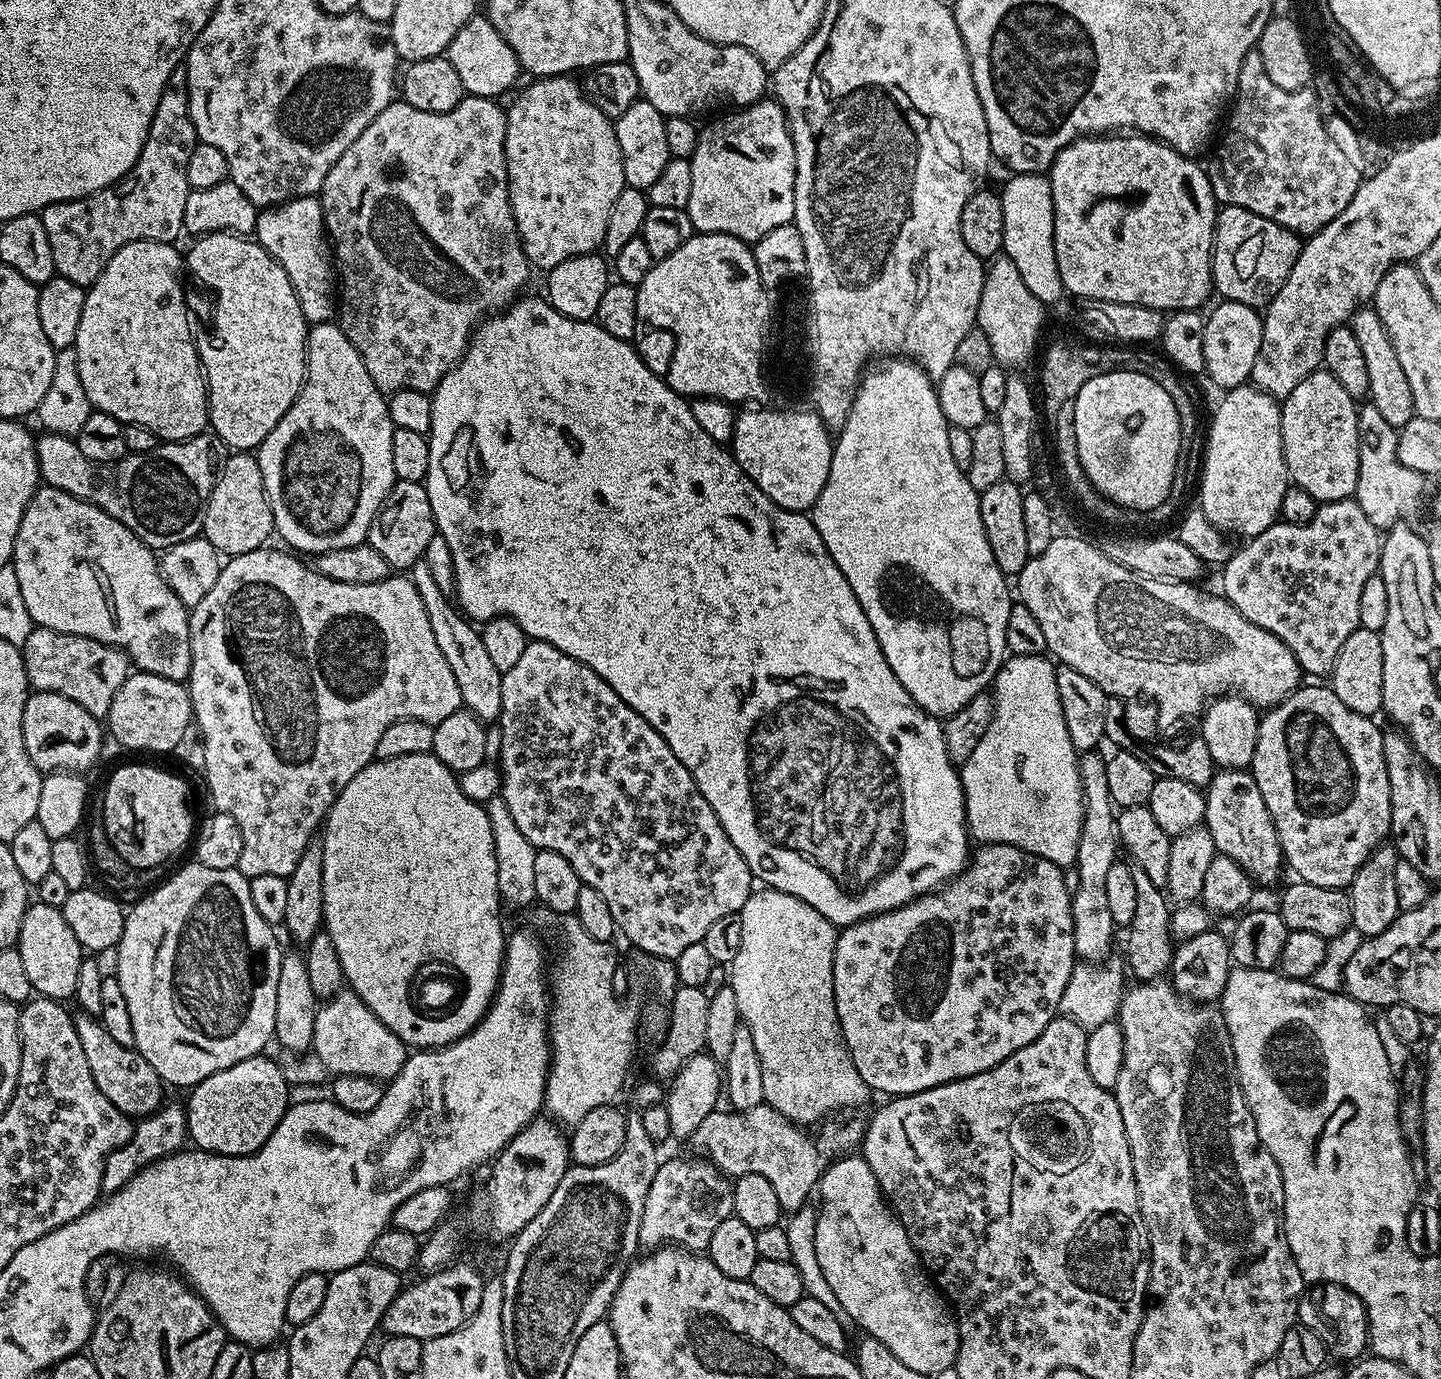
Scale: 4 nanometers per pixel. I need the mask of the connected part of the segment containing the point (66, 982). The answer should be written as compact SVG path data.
M29 903L22 918L18 947L22 954L22 963L26 965L26 975L32 983L33 993L61 1002L67 1001L67 996L68 999L75 997L82 949L78 938L74 938L74 930L66 926L66 918L55 903Z

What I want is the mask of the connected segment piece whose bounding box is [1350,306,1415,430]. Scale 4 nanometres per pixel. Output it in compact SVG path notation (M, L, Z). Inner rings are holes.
M1361 306L1352 314L1350 327L1354 338L1358 338L1358 347L1366 361L1366 370L1370 377L1369 401L1397 430L1403 428L1406 422L1415 415L1413 395L1410 391L1410 381L1402 370L1402 362L1398 362L1398 354L1394 350L1394 342L1390 342L1390 334L1386 334L1386 326L1382 326L1382 318L1378 318L1375 307Z

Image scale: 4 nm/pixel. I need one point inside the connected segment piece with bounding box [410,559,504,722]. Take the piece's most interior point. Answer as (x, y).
(479, 683)

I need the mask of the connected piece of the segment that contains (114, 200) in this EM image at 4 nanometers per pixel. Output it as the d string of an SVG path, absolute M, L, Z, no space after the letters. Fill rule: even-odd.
M181 66L174 70L174 74L170 74L168 86L162 90L162 98L158 98L158 110L154 110L142 154L138 154L129 172L108 188L98 190L82 200L63 200L46 206L39 213L42 226L46 226L46 238L50 238L50 254L54 254L56 275L70 278L70 282L87 290L100 277L106 262L110 262L110 258L114 258L114 254L118 254L122 246L139 240L163 244L179 241L179 236L184 232L186 198L190 191L186 182L186 165L190 163L190 154L196 143L196 131L188 105L188 69Z

